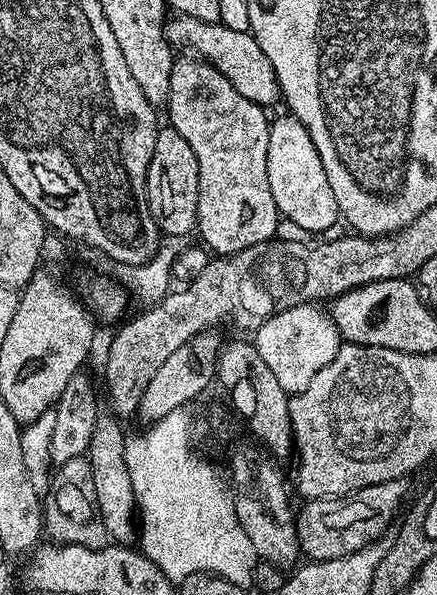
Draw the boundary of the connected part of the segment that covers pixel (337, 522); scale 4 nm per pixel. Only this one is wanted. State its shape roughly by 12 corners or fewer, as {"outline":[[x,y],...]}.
{"outline":[[405,479],[307,501],[299,551],[322,562],[370,545],[408,490]]}

